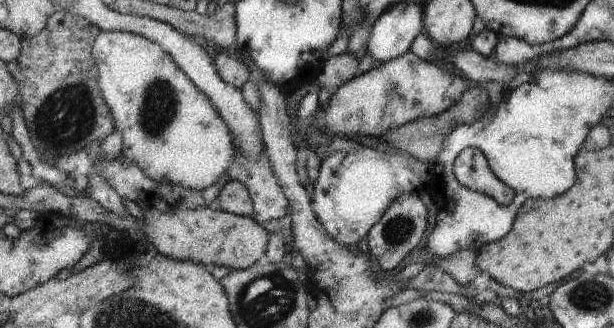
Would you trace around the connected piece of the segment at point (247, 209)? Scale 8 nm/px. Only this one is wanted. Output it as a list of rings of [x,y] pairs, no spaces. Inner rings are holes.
[[[237,180],[225,184],[218,194],[215,207],[242,217],[253,219],[255,216],[251,195],[247,188]]]

